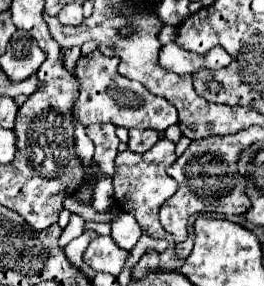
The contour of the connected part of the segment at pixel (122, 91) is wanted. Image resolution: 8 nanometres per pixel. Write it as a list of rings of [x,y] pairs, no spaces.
[[[98,48],[88,56],[80,56],[74,74],[80,80],[80,96],[74,104],[74,116],[84,126],[94,122],[110,122],[118,128],[152,128],[164,134],[164,130],[176,124],[176,108],[166,100],[148,92],[140,82],[132,82],[118,72],[120,60],[114,56],[104,56]]]

